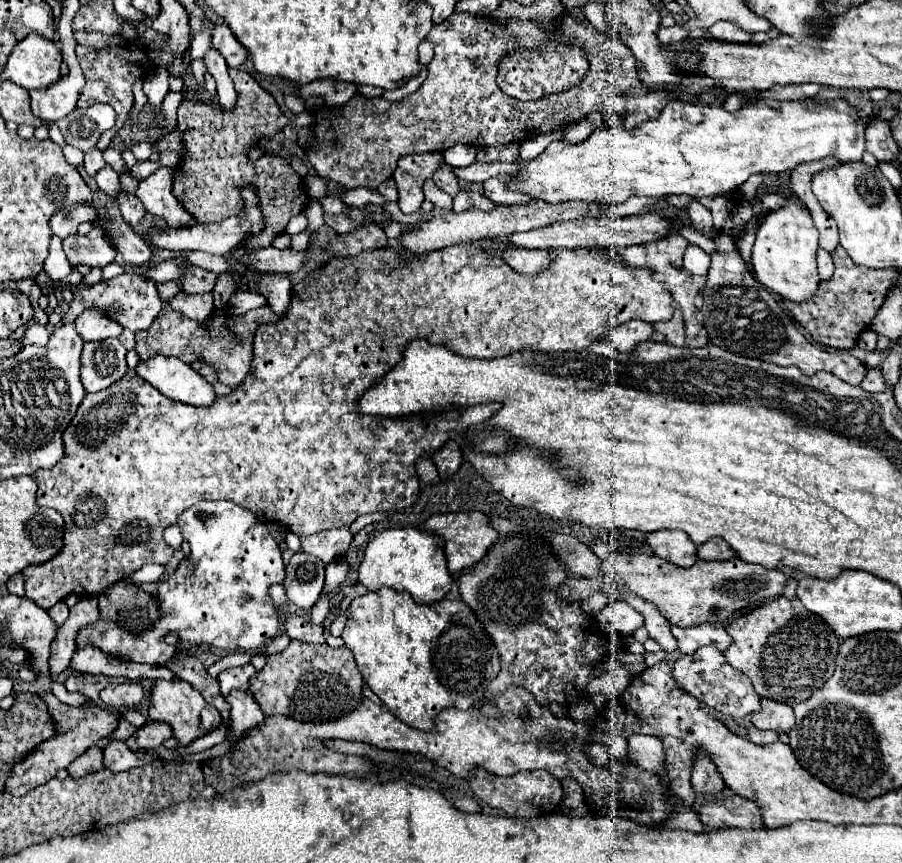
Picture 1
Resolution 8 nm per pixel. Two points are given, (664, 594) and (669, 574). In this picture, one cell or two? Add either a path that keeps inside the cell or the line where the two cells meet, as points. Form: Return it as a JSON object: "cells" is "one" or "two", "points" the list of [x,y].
{"cells":"one","points":[[670,598]]}

